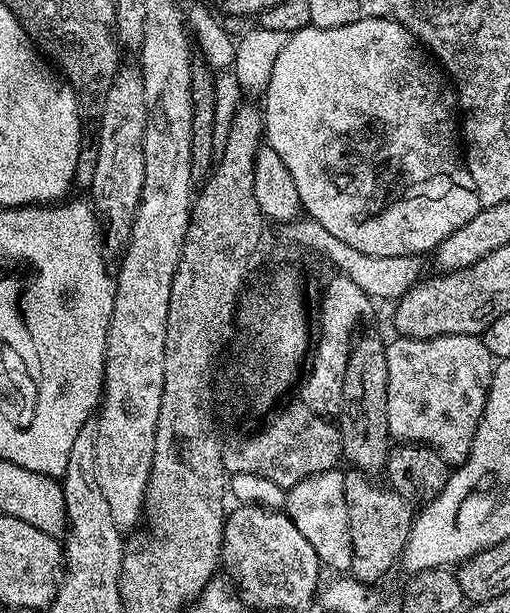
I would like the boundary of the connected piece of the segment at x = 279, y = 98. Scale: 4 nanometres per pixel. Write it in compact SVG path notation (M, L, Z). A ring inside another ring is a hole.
M386 18L384 20L357 20L351 24L343 24L331 30L306 28L295 32L287 39L287 44L277 55L274 67L271 68L271 80L266 84L263 93L263 117L265 120L264 141L279 152L283 164L287 164L287 172L291 172L291 180L295 180L295 188L299 191L301 209L310 219L318 221L338 240L349 244L351 248L361 249L367 256L393 257L408 254L428 255L436 251L437 245L451 232L463 228L471 216L481 211L481 201L475 188L475 180L471 180L471 172L465 167L459 153L459 122L453 119L453 110L458 109L456 89L447 77L444 69L431 57L428 50L417 41L415 35L403 24Z

